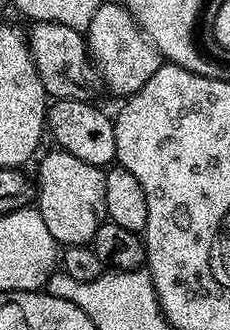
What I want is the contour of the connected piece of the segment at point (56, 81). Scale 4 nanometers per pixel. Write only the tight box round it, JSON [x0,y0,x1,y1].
[28,23,96,100]

